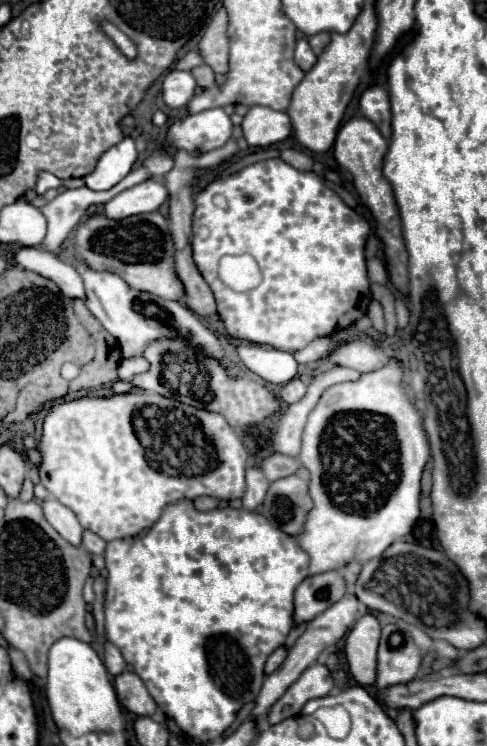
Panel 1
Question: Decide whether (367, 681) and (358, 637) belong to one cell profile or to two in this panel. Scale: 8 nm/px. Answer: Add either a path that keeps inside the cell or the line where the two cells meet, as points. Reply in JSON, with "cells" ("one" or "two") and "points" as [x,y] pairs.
{"cells":"one","points":[[358,659]]}

